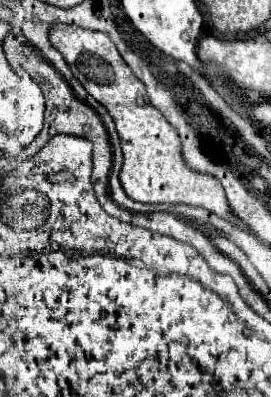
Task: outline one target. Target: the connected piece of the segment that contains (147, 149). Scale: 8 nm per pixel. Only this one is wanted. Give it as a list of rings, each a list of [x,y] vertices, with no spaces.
[[[58,23],[50,29],[50,41],[64,55],[74,77],[84,85],[84,89],[112,115],[124,151],[120,181],[130,199],[140,203],[198,205],[244,229],[244,223],[230,213],[230,205],[220,181],[212,175],[192,171],[186,165],[176,129],[150,103],[144,83],[132,73],[106,33]]]

